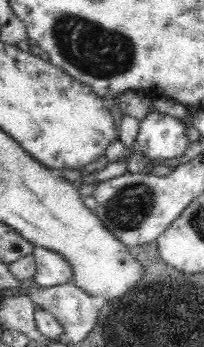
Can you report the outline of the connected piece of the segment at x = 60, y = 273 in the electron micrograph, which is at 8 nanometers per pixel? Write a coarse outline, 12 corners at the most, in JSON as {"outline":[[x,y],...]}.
{"outline":[[35,251],[41,289],[72,281],[59,255]]}

